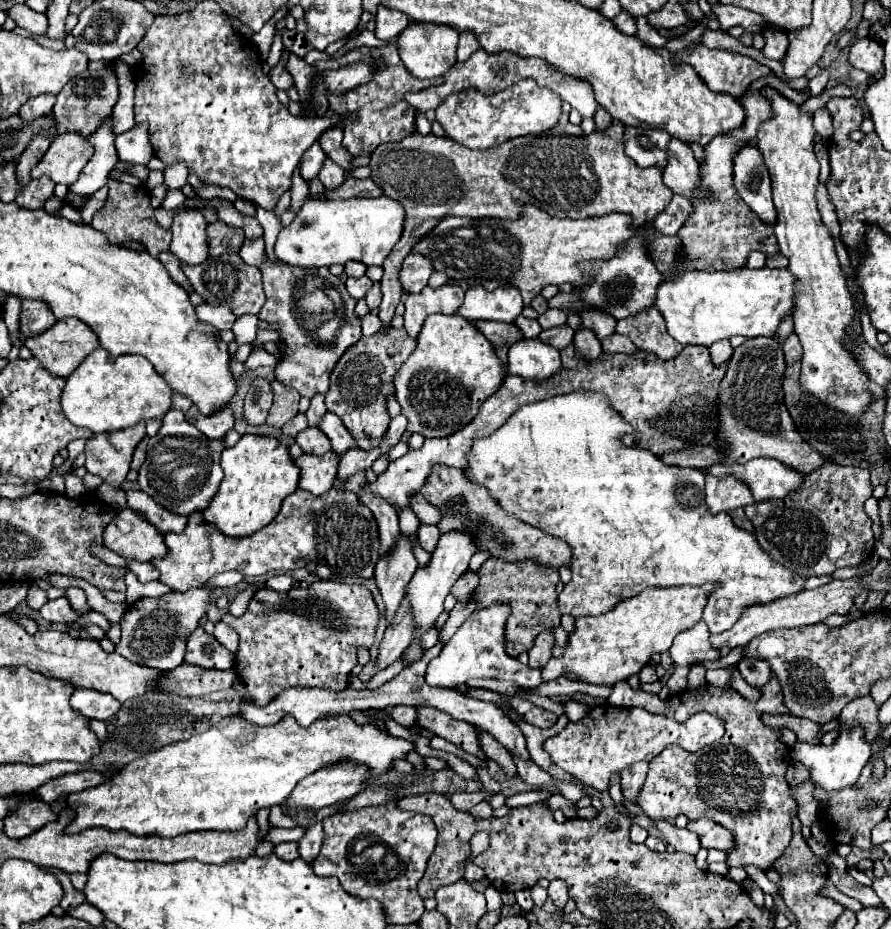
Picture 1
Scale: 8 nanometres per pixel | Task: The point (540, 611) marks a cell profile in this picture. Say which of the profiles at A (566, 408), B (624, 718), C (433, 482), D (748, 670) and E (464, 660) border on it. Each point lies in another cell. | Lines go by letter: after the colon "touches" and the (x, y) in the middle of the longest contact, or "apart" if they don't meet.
A: touches (557, 604)
B: apart
C: touches (525, 560)
D: apart
E: touches (504, 625)

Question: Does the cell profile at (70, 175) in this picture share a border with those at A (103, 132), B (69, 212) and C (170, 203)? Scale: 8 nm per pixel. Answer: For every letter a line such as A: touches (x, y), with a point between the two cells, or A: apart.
A: touches (87, 162)
B: apart
C: apart

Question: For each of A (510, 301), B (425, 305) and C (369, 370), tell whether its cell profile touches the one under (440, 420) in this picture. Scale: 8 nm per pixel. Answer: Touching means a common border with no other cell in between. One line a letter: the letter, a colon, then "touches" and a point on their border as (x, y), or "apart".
A: touches (465, 317)
B: touches (430, 315)
C: touches (401, 366)

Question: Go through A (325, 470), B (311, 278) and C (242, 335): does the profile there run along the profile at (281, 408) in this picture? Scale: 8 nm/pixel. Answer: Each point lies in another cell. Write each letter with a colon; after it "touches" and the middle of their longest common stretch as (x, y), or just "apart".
A: apart
B: touches (290, 386)
C: apart

